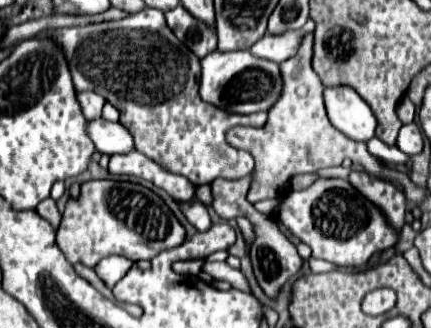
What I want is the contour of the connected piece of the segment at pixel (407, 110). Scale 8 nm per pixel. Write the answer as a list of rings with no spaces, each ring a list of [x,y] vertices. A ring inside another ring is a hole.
[[[403,97],[397,105],[397,117],[401,119],[403,125],[407,125],[413,121],[413,115],[415,115],[415,105],[407,97]]]

